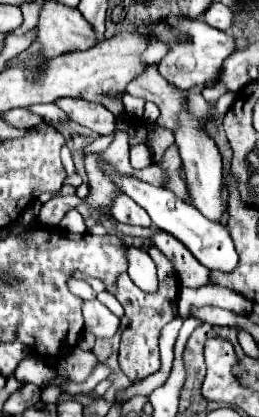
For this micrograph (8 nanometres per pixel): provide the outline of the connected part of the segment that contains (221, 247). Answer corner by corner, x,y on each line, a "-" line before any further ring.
105,167
105,173
135,201
139,203
151,217
153,225
157,225
159,229
171,233
173,237
177,237
193,255
195,259
205,265
209,271
233,271
237,267
237,251
233,247
233,241
231,241
231,235
229,231
219,225
219,223
213,223
209,221
207,217
203,217
195,207
187,205
185,201
181,201
173,191
163,191
163,189
157,189
153,185
147,185
143,181
137,181
137,179
131,179
131,177
123,177
119,175
117,171
113,171
111,167

